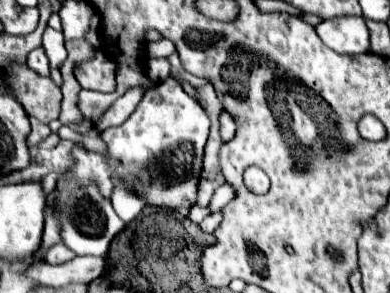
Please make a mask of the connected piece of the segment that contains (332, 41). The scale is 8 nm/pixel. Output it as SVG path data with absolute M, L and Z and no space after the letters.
M337 17L315 25L319 39L341 55L369 51L369 29L363 17Z

